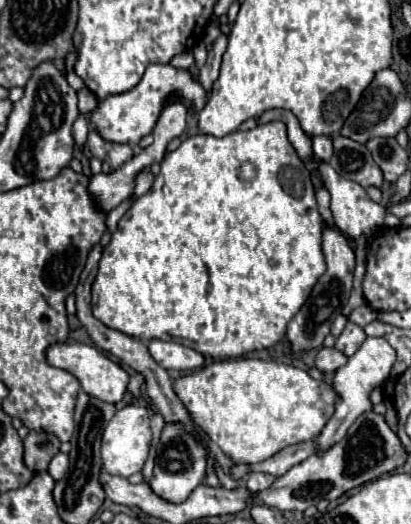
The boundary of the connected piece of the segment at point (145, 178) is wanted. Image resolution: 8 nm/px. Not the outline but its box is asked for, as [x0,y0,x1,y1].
[132,170,154,198]

